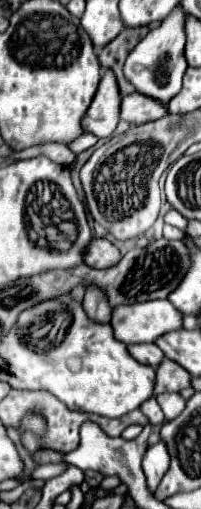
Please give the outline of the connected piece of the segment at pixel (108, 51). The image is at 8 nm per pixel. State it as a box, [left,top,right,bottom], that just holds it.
[98,27,148,95]

